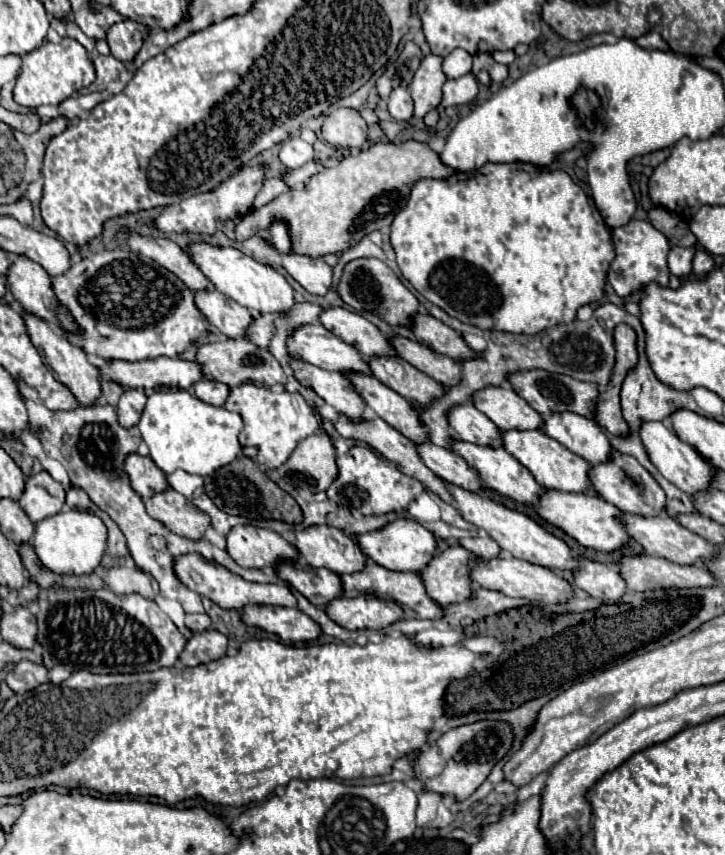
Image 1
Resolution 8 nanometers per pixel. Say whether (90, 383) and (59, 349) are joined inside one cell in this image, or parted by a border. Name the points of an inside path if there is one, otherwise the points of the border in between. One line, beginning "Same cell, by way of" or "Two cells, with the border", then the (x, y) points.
Same cell, by way of (75, 364)

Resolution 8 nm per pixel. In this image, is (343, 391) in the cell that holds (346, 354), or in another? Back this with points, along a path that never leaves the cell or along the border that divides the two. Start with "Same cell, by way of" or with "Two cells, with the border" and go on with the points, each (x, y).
Two cells, with the border (291, 357), (299, 357), (302, 361), (307, 361), (307, 364), (315, 365), (320, 369), (326, 369), (326, 371), (342, 373)

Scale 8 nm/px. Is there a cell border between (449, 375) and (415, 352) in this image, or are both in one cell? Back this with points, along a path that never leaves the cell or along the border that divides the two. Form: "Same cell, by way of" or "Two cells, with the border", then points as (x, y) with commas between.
Same cell, by way of (433, 365)

